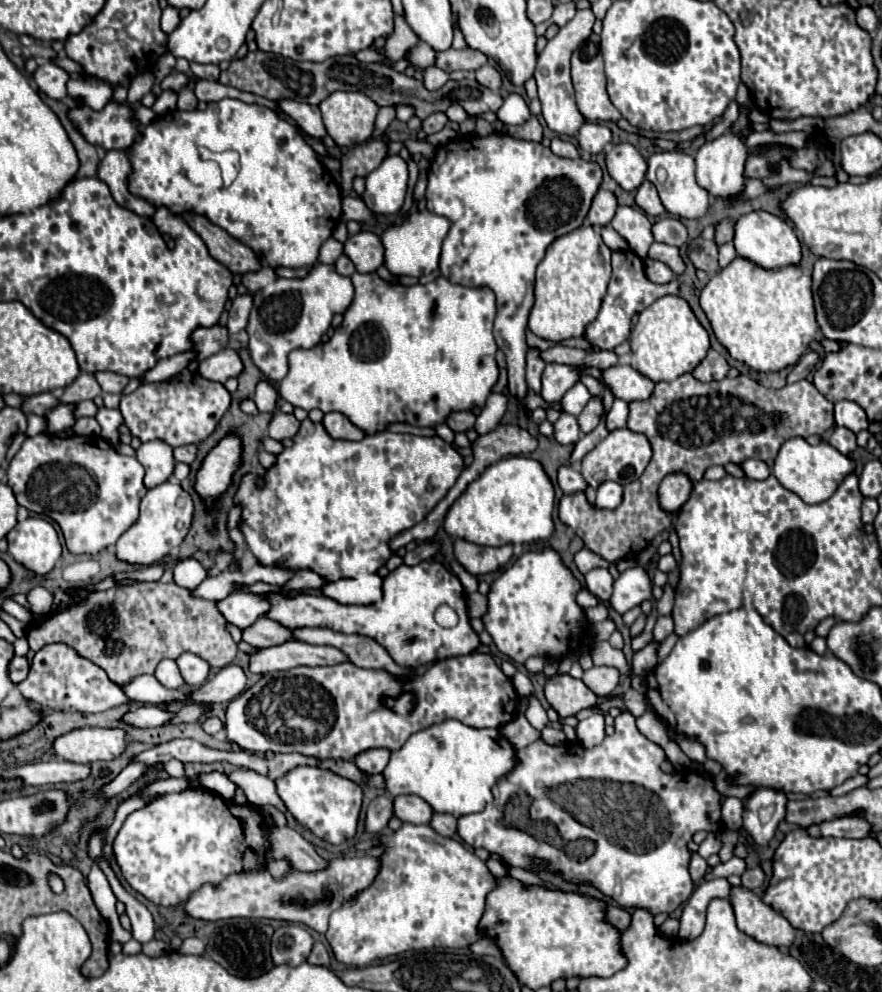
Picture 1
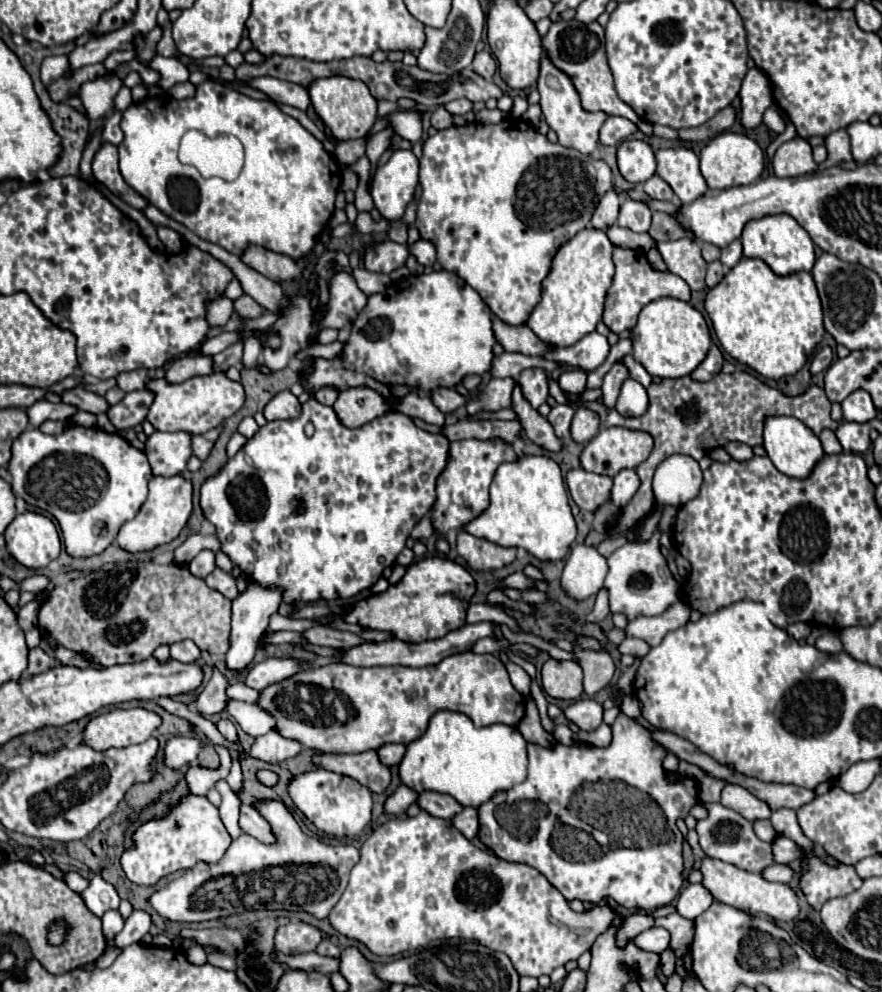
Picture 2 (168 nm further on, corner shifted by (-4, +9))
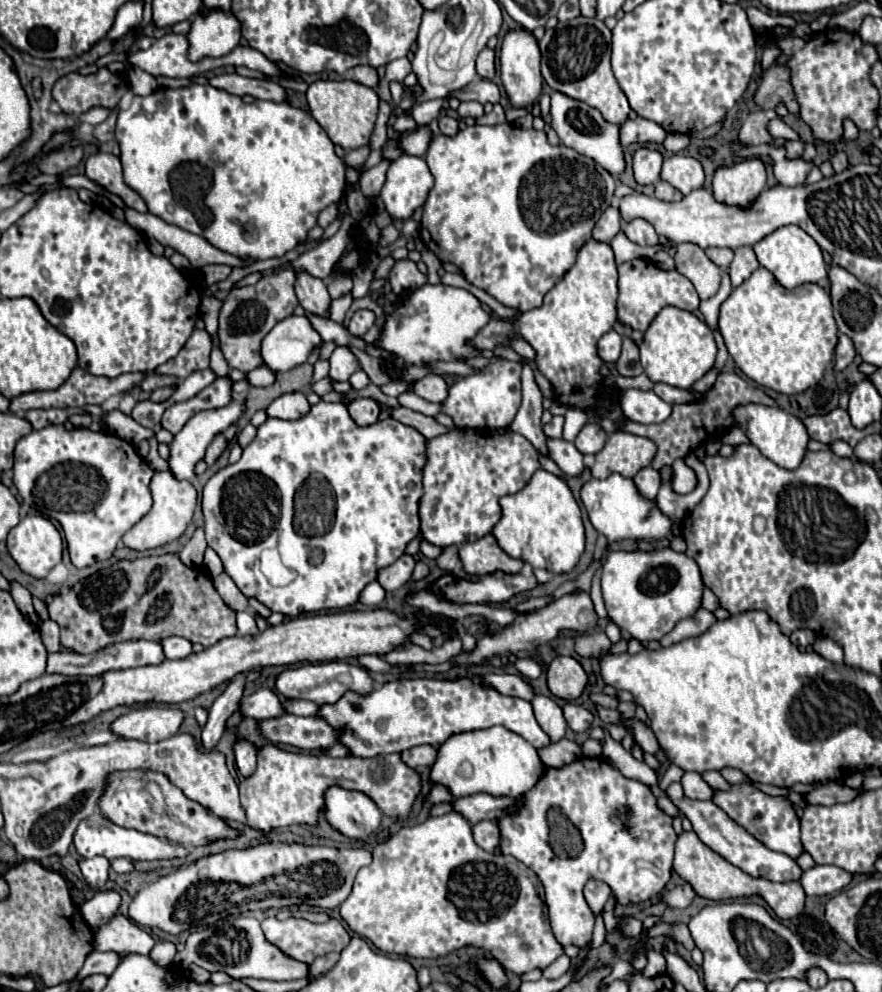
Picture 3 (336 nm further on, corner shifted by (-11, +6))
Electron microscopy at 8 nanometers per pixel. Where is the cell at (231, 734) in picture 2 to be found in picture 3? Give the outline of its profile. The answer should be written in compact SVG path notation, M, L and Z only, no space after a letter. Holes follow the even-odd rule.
M239 735L237 741L235 741L233 751L235 751L235 761L237 761L239 773L243 777L251 775L253 769L255 769L255 763L257 763L257 747L251 741L247 741L245 737Z

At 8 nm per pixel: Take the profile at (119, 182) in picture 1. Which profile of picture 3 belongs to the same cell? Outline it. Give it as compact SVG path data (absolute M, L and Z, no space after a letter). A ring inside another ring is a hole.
M99 151L87 159L85 167L87 167L87 177L91 181L95 181L101 187L105 187L107 191L119 195L127 207L131 207L139 213L147 213L145 201L133 189L129 189L129 185L125 185L119 157L115 157L113 153Z

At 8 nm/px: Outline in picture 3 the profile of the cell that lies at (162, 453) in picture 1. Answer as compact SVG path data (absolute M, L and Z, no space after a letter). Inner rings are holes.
M233 399L231 405L227 405L227 407L209 409L209 411L201 411L201 413L193 415L193 417L185 423L185 427L183 427L183 429L173 437L173 441L169 443L169 459L167 459L167 463L169 463L169 471L173 473L173 477L177 477L177 479L191 479L191 477L195 475L193 471L195 471L197 461L201 461L201 459L205 457L207 445L213 441L213 437L215 437L217 433L221 433L221 431L225 431L229 425L233 425L233 423L243 415L243 409L245 409L243 401Z

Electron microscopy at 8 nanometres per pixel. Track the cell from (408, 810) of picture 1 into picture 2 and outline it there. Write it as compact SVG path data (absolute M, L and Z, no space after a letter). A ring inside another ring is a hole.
M422 792L418 798L418 806L430 812L432 816L438 816L444 820L450 820L458 812L462 812L462 804L458 804L452 796L440 794L440 792Z

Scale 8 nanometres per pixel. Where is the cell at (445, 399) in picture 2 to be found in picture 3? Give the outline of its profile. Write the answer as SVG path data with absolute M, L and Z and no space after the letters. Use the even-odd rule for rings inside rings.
M427 375L419 381L415 381L413 391L431 403L441 403L441 401L445 401L445 397L449 397L449 385L437 375Z

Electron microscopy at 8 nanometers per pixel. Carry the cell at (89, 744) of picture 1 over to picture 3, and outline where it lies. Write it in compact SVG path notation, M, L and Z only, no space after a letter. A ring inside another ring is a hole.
M141 707L111 723L111 731L123 739L163 741L179 731L183 713L175 707Z

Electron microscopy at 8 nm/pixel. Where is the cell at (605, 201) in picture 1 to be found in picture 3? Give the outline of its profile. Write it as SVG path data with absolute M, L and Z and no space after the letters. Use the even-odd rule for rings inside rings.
M609 207L597 221L597 225L593 229L593 239L609 243L619 231L621 231L621 213L617 207Z

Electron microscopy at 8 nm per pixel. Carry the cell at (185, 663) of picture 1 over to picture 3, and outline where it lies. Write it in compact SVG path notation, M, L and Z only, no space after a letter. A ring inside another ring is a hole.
M169 637L161 641L167 659L183 659L193 653L193 645L183 637Z

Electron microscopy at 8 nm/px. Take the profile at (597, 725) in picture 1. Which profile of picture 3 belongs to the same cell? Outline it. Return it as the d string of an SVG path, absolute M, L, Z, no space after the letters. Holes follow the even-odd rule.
M567 703L563 707L563 715L567 719L567 725L581 733L581 731L589 731L591 729L591 723L593 723L593 713L587 711L583 705L577 705L577 703Z

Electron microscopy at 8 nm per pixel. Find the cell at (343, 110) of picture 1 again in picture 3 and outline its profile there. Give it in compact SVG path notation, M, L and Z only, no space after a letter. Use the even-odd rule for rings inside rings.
M315 81L307 87L307 103L315 121L327 131L333 143L343 149L357 149L369 143L379 113L379 97L375 89L355 81Z

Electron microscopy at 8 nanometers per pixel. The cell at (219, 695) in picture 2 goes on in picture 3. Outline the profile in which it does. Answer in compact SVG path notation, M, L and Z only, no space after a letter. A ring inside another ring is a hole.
M259 689L253 695L241 697L239 713L251 719L269 719L283 715L283 707L281 699L271 689Z

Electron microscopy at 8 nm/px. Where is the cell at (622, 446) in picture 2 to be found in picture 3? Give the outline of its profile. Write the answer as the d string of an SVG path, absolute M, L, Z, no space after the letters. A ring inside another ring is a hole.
M615 431L609 435L605 447L595 455L591 475L595 479L605 479L611 473L619 473L631 479L637 475L637 471L651 465L655 451L657 447L651 439L625 431Z

